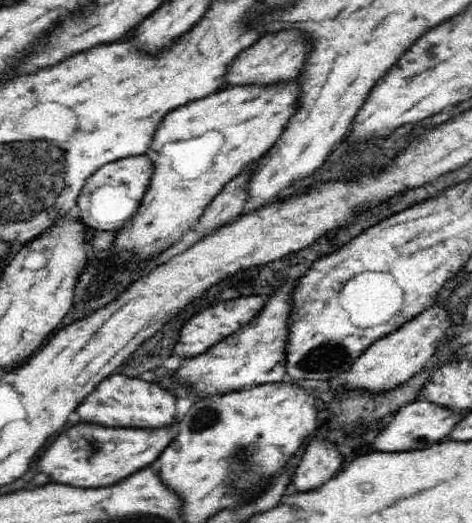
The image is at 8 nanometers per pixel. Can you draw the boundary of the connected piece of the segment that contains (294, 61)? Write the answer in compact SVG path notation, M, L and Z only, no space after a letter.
M279 31L261 37L253 47L245 49L235 57L225 75L225 85L271 85L271 83L289 83L293 81L305 65L309 55L309 39L297 31Z

